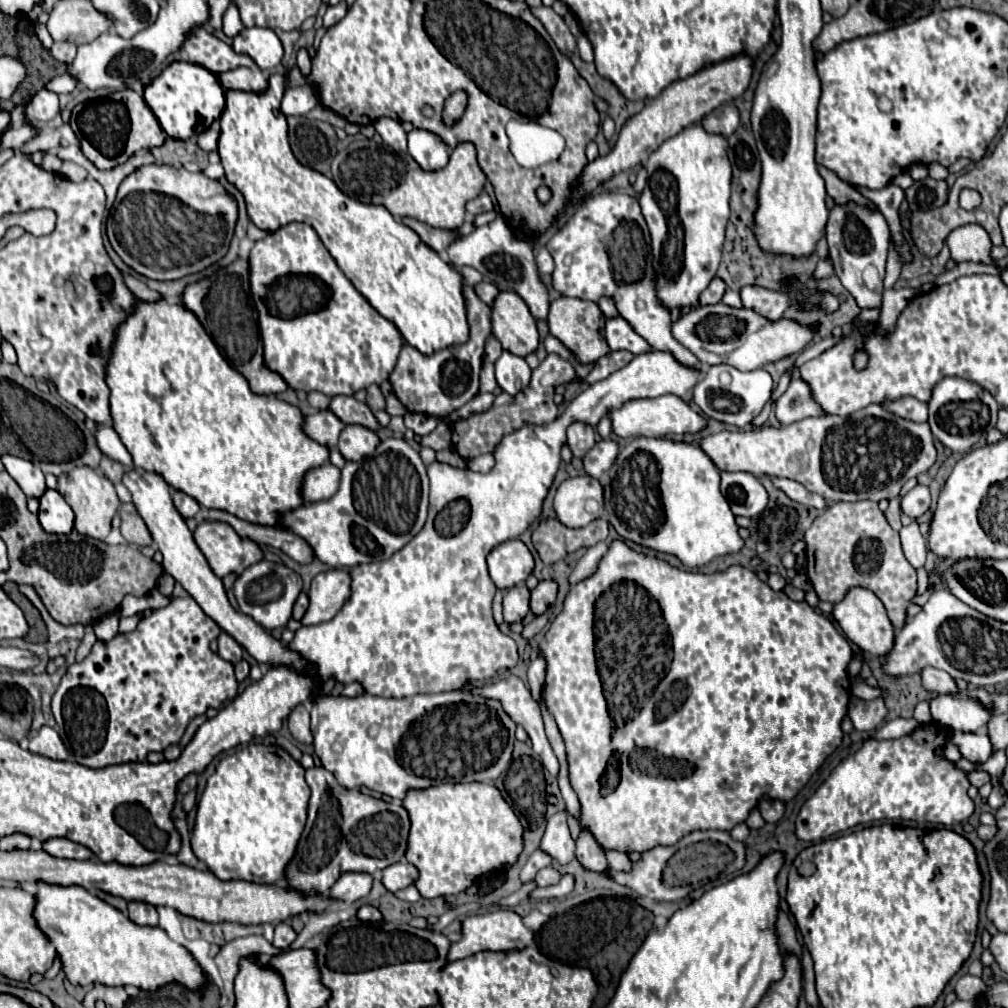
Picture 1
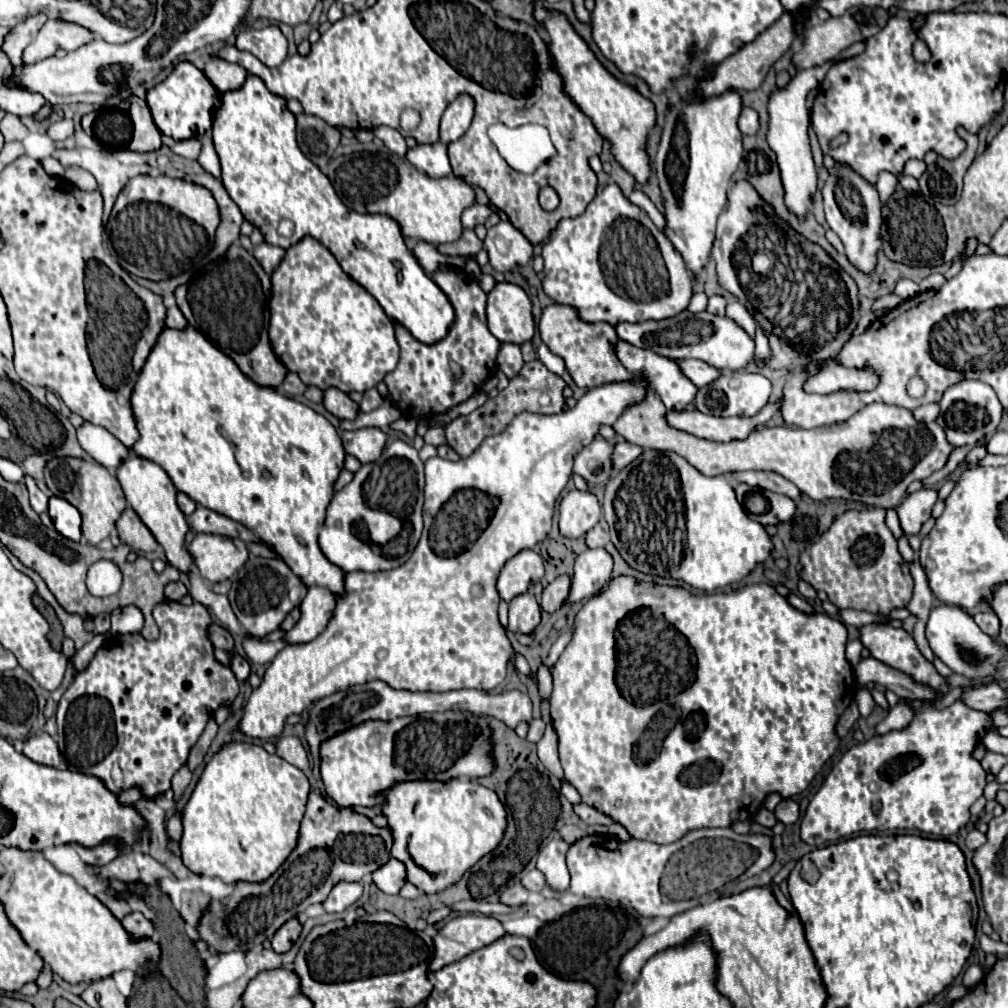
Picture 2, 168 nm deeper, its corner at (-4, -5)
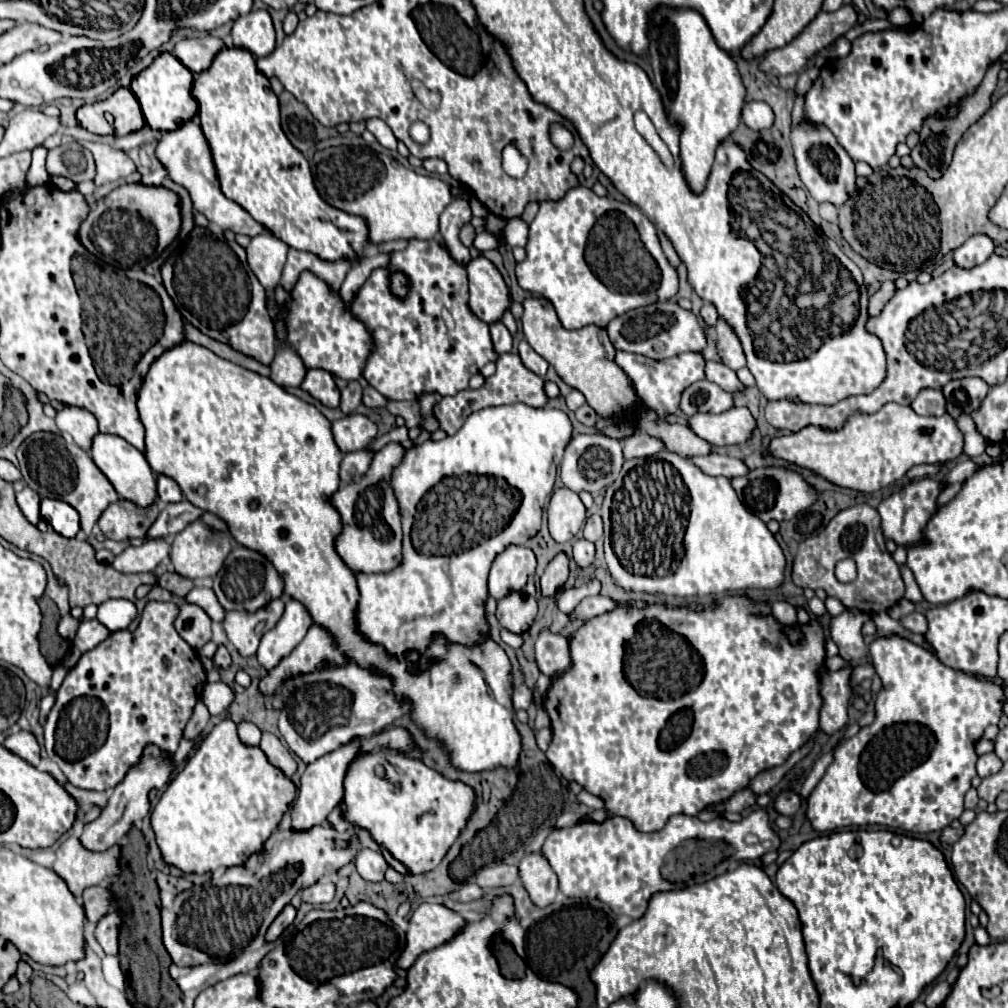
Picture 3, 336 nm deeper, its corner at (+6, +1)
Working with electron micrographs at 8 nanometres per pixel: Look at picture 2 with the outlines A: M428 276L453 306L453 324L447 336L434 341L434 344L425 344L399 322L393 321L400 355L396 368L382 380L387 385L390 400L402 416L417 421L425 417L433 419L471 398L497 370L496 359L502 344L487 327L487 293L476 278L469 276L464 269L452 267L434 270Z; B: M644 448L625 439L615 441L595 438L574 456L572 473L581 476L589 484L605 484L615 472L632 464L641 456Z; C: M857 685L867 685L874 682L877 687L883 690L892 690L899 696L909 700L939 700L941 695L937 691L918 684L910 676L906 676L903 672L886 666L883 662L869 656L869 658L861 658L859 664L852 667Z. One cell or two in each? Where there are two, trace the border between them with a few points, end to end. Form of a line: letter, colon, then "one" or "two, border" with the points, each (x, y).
A: one
B: two, border (615, 441), (611, 452), (612, 467), (615, 471)
C: one

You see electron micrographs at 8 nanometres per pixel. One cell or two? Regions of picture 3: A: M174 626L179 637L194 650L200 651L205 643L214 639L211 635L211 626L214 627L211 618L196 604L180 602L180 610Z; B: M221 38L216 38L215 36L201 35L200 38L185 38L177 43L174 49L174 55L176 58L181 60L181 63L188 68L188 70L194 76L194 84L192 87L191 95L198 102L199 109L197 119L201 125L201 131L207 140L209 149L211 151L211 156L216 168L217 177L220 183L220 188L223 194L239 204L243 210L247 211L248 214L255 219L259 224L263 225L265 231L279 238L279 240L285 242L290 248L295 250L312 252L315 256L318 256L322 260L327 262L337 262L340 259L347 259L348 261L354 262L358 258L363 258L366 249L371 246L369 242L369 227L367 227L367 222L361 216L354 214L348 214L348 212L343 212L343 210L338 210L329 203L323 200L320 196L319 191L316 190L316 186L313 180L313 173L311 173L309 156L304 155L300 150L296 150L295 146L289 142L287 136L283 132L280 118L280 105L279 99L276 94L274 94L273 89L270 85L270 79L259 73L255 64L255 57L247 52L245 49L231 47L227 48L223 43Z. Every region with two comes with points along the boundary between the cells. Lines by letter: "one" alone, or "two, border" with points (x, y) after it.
A: one
B: two, border (226, 47), (210, 63), (194, 79)

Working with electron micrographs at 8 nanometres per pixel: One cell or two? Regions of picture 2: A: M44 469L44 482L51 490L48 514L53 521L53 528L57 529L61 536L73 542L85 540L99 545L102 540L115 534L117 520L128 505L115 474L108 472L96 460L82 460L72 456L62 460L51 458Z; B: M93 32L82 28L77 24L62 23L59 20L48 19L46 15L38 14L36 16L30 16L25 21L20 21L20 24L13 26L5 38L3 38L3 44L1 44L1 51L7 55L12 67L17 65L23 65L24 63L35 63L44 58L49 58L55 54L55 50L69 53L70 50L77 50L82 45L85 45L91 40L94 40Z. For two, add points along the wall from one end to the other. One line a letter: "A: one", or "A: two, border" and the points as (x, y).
A: two, border (51, 496), (54, 495), (66, 499), (80, 514), (81, 536), (83, 539)
B: two, border (48, 19), (22, 50), (21, 59), (24, 62)

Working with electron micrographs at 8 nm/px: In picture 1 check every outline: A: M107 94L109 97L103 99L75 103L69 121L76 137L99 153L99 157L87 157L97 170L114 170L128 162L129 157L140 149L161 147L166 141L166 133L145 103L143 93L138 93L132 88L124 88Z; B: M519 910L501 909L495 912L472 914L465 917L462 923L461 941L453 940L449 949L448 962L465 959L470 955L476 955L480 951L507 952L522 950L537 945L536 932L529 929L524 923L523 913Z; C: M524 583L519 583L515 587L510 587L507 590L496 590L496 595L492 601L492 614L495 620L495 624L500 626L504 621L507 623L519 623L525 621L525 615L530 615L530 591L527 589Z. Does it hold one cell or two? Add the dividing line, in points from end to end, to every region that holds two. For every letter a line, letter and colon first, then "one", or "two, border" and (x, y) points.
A: one
B: one
C: two, border (504, 590), (501, 597), (501, 614), (504, 620)

